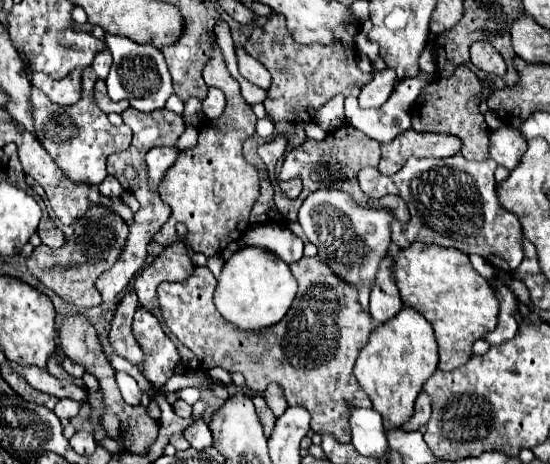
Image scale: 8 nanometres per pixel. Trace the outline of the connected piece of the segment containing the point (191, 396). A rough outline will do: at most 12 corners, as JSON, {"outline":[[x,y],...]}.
{"outline":[[187,387],[175,391],[175,397],[187,405],[199,401],[199,389]]}

